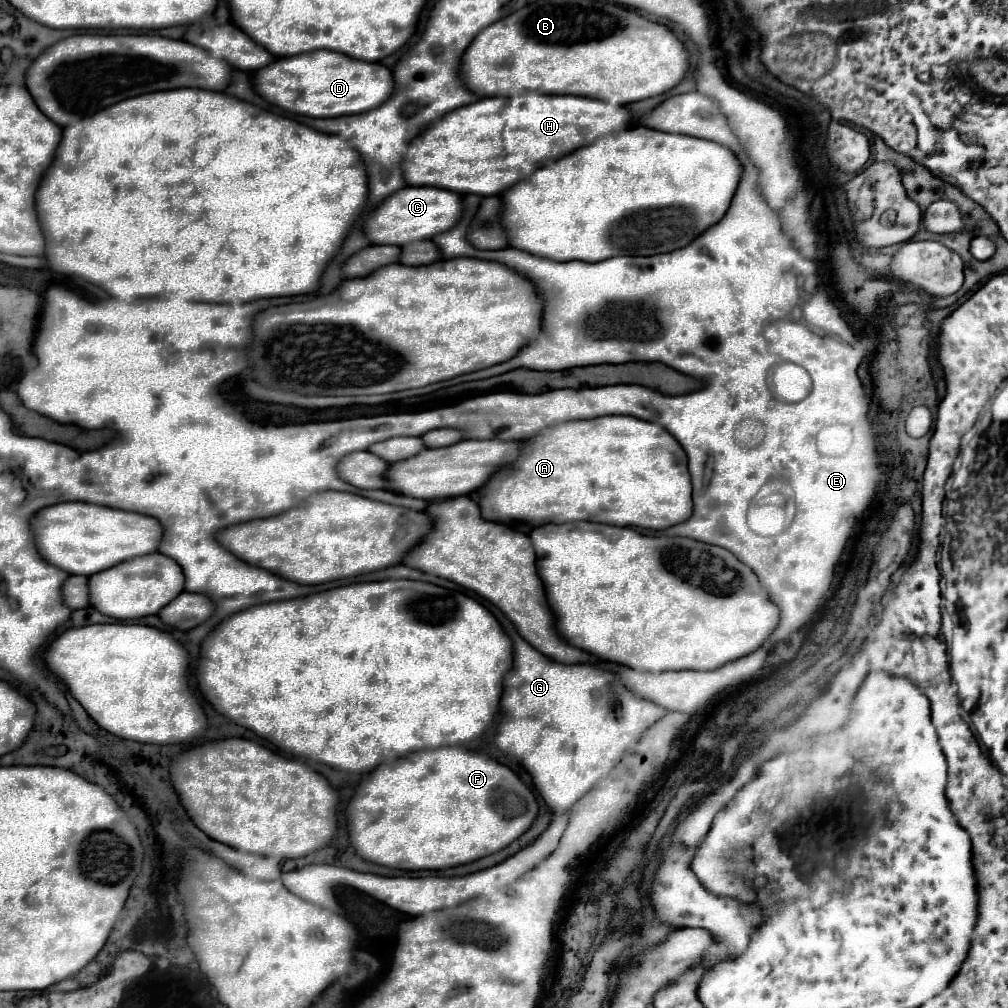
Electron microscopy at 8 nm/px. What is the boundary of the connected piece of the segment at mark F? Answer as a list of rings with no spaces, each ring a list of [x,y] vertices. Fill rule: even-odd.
[[[446,747],[408,753],[398,761],[374,769],[358,785],[346,817],[352,847],[362,859],[404,871],[440,871],[472,863],[508,847],[532,827],[538,817],[538,803],[534,793],[510,767],[466,747]]]

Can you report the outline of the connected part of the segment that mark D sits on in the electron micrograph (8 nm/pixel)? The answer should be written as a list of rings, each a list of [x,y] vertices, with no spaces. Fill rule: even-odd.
[[[312,51],[284,57],[254,73],[256,91],[272,105],[308,117],[340,117],[368,113],[394,93],[394,75],[382,63],[364,63],[336,51]]]

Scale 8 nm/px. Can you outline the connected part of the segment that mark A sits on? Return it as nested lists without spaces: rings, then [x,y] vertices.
[[[606,415],[590,421],[568,421],[552,425],[532,439],[524,441],[524,449],[516,463],[496,473],[480,489],[480,509],[486,521],[598,521],[618,527],[642,527],[662,531],[684,523],[692,515],[692,483],[688,459],[680,443],[658,423],[642,421],[628,415]]]

